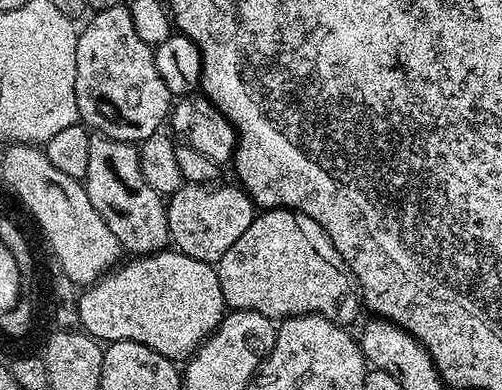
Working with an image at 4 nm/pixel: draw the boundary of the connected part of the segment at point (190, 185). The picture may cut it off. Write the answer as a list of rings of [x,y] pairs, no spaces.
[[[185,182],[176,192],[168,195],[165,207],[172,245],[181,253],[210,264],[217,263],[223,256],[223,252],[227,252],[227,248],[231,248],[231,244],[235,244],[235,240],[239,240],[239,236],[243,236],[247,228],[251,228],[255,217],[255,203],[240,185],[217,185],[207,182]]]

